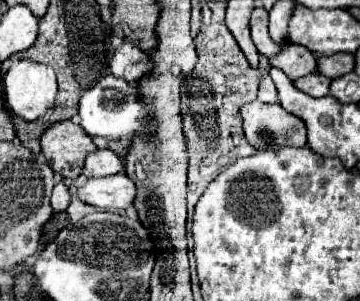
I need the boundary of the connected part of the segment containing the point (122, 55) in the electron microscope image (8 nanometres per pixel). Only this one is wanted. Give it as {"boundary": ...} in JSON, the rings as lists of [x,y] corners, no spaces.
{"boundary":[[[124,42],[120,48],[116,48],[110,60],[110,72],[128,82],[134,82],[152,72],[152,60],[138,46]]]}

